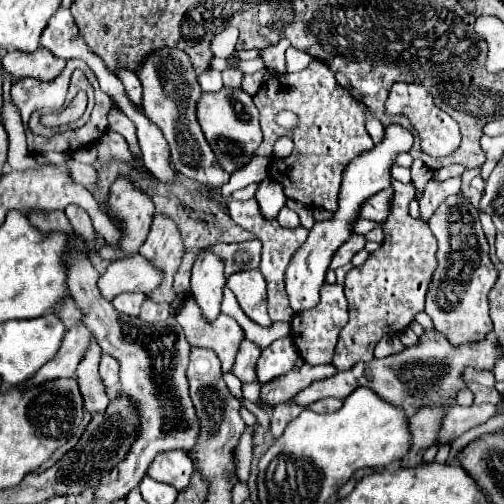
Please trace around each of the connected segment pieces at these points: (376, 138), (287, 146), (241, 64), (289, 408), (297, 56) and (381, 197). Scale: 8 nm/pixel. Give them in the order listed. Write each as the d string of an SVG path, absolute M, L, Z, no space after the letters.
M363 106L363 112L365 112L365 126L367 126L369 136L373 138L373 142L381 142L381 138L383 138L383 124L371 116L367 106Z
M283 136L275 142L275 148L273 148L273 158L287 158L289 154L293 152L293 142L289 136Z
M260 58L248 61L238 60L237 67L243 74L254 74L265 70L265 64Z
M281 404L281 406L277 406L277 410L273 410L271 432L273 432L275 440L283 434L287 424L301 414L301 410L303 410L303 406L293 406L293 404Z
M287 48L285 58L287 58L287 72L301 72L313 62L311 56L307 56L305 52L299 52L295 48Z
M393 188L381 190L375 196L371 196L363 206L361 206L361 218L369 220L379 220L383 222L389 216L389 202L393 200Z

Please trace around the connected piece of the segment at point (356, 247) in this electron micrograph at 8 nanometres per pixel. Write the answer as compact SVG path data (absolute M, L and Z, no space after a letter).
M353 234L339 250L337 250L337 254L333 256L333 262L331 262L331 268L335 270L335 268L339 268L339 266L345 266L345 264L349 264L351 262L351 258L359 252L359 250L363 250L365 248L365 236L361 236L361 234Z

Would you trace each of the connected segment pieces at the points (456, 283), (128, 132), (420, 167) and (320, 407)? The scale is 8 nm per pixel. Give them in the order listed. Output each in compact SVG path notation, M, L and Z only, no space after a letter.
M461 194L449 196L429 218L429 226L439 242L439 266L427 292L425 312L431 316L435 328L445 334L453 346L477 344L493 328L487 294L497 280L497 268L489 258L489 244L483 234L477 208Z
M112 108L108 114L108 129L124 136L134 158L141 157L135 125L118 108Z
M415 160L411 166L411 180L413 180L413 186L417 188L419 194L423 192L429 178L431 178L431 170L421 160Z
M323 398L323 400L317 400L317 402L309 404L307 410L313 410L313 412L335 412L341 406L343 406L343 402L337 400L337 398Z

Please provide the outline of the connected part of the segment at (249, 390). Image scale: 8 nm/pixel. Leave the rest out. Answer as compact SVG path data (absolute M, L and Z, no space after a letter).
M257 382L243 384L243 396L245 396L249 402L253 402L253 404L265 408L265 410L273 410L273 406L265 406L265 402L261 402L261 386L259 386Z

